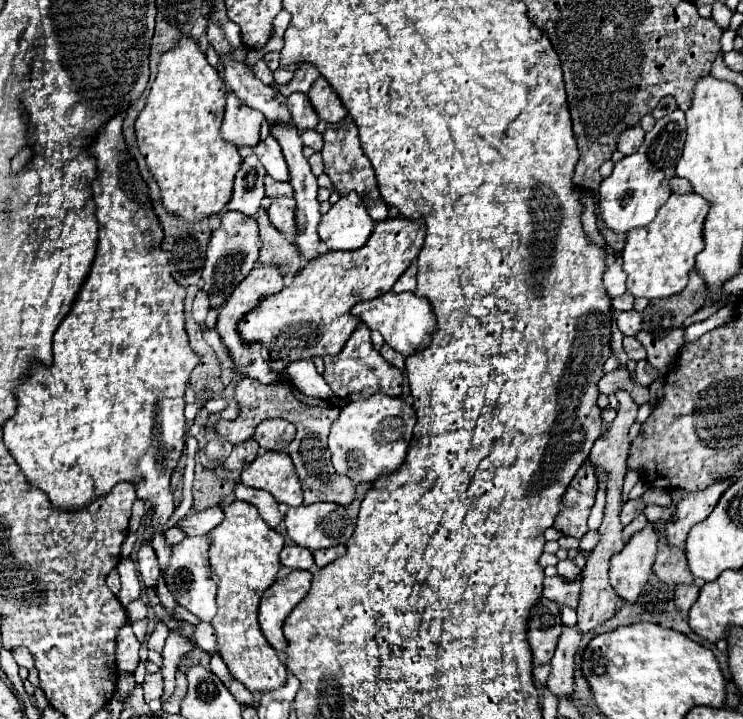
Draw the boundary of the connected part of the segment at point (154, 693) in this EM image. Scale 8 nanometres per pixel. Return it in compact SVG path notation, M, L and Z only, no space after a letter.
M158 672L156 674L148 674L142 688L144 688L144 700L146 702L160 698L162 696L162 676Z

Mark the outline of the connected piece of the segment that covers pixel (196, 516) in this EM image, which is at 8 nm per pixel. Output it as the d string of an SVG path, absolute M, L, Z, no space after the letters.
M212 506L206 508L202 512L194 512L182 520L178 520L178 528L186 534L186 536L204 536L208 534L212 528L216 528L220 522L224 520L222 508L220 506Z

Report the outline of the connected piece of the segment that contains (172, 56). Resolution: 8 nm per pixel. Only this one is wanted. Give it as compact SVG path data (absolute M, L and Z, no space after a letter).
M182 38L174 50L162 54L158 66L158 78L150 88L150 96L146 100L146 108L140 112L136 120L136 140L138 150L146 158L148 170L160 188L162 206L184 220L202 220L206 216L222 212L224 204L232 198L234 176L240 170L242 156L234 144L228 144L220 136L220 124L224 120L224 104L226 92L224 82L218 76L216 68L208 64L204 52L192 38Z

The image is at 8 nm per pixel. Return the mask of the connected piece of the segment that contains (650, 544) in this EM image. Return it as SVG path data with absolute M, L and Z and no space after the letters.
M650 522L644 530L636 532L630 542L624 546L620 554L616 554L610 562L610 582L616 594L634 604L648 582L652 572L652 564L656 558L656 542L658 534Z

